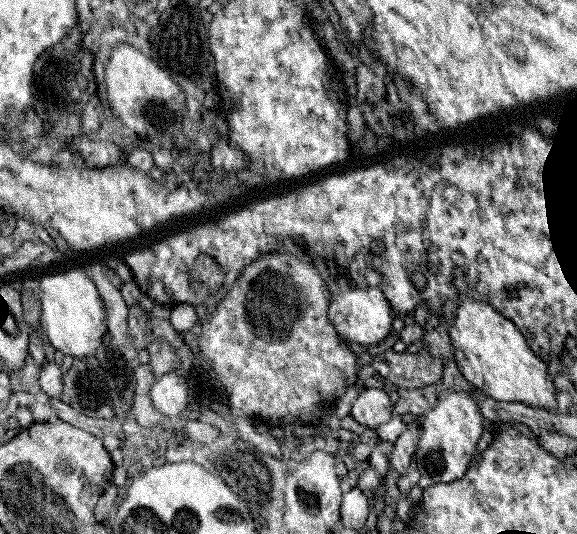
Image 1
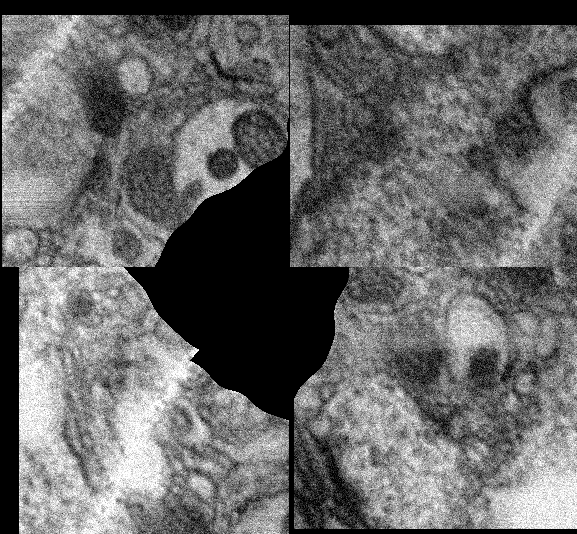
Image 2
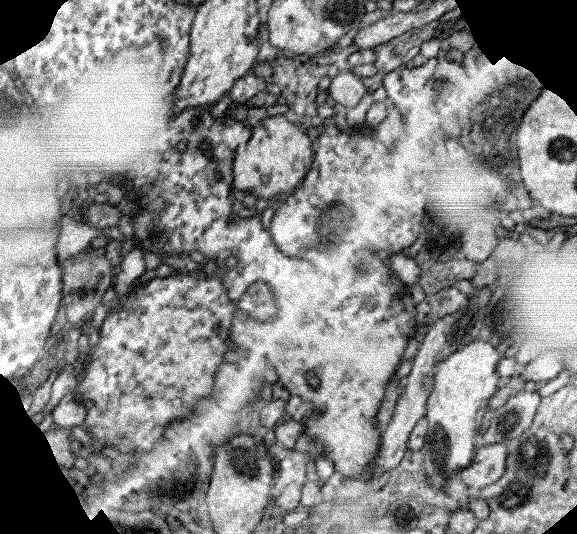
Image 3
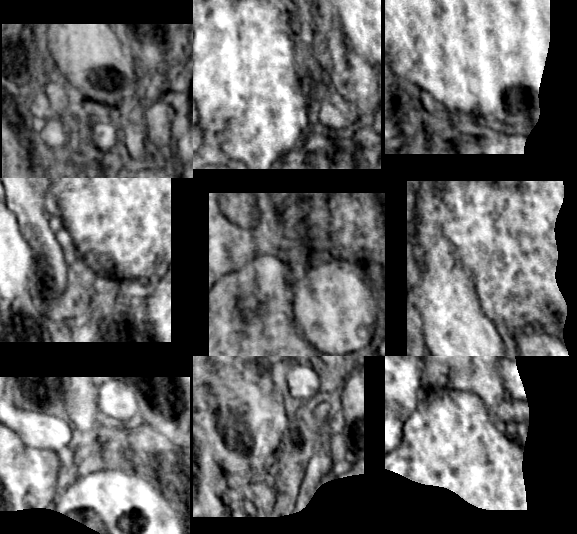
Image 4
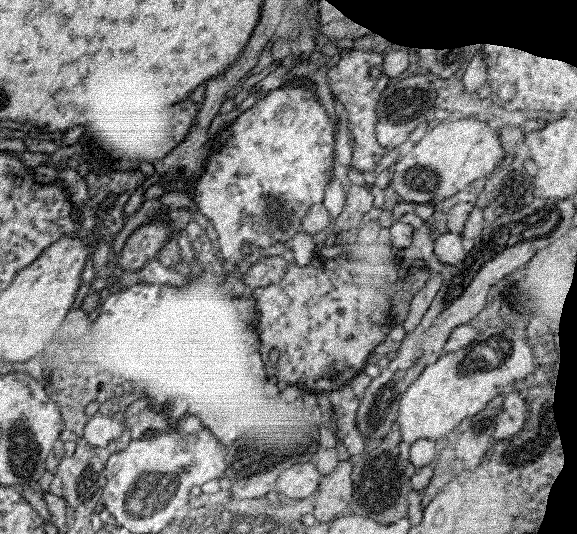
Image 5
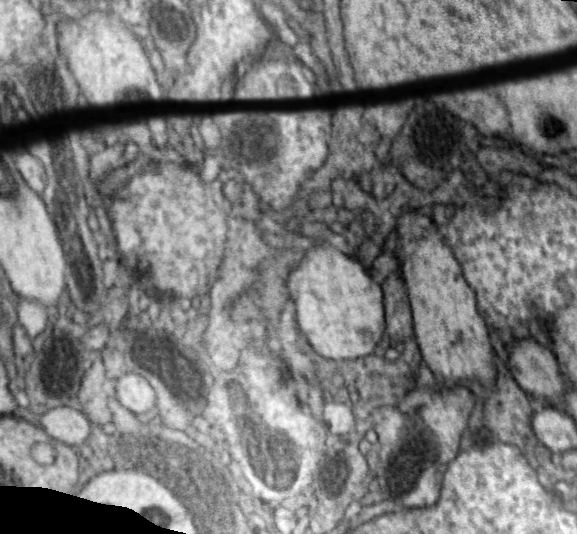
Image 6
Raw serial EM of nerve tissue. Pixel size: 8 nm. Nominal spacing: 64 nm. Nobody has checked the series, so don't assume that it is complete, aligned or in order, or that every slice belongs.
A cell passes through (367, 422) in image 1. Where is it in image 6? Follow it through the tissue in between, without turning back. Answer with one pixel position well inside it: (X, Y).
(339, 420)

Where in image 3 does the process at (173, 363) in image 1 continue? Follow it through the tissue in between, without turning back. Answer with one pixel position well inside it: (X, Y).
(440, 274)

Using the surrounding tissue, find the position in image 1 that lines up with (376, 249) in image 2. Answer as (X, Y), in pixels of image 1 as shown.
(512, 223)

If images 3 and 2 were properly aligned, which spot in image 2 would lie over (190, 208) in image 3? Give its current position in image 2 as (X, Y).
(446, 123)

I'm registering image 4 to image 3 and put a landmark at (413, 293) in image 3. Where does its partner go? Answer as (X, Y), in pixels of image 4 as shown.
(105, 281)

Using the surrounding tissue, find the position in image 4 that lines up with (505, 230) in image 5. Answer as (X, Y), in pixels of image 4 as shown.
(8, 98)

